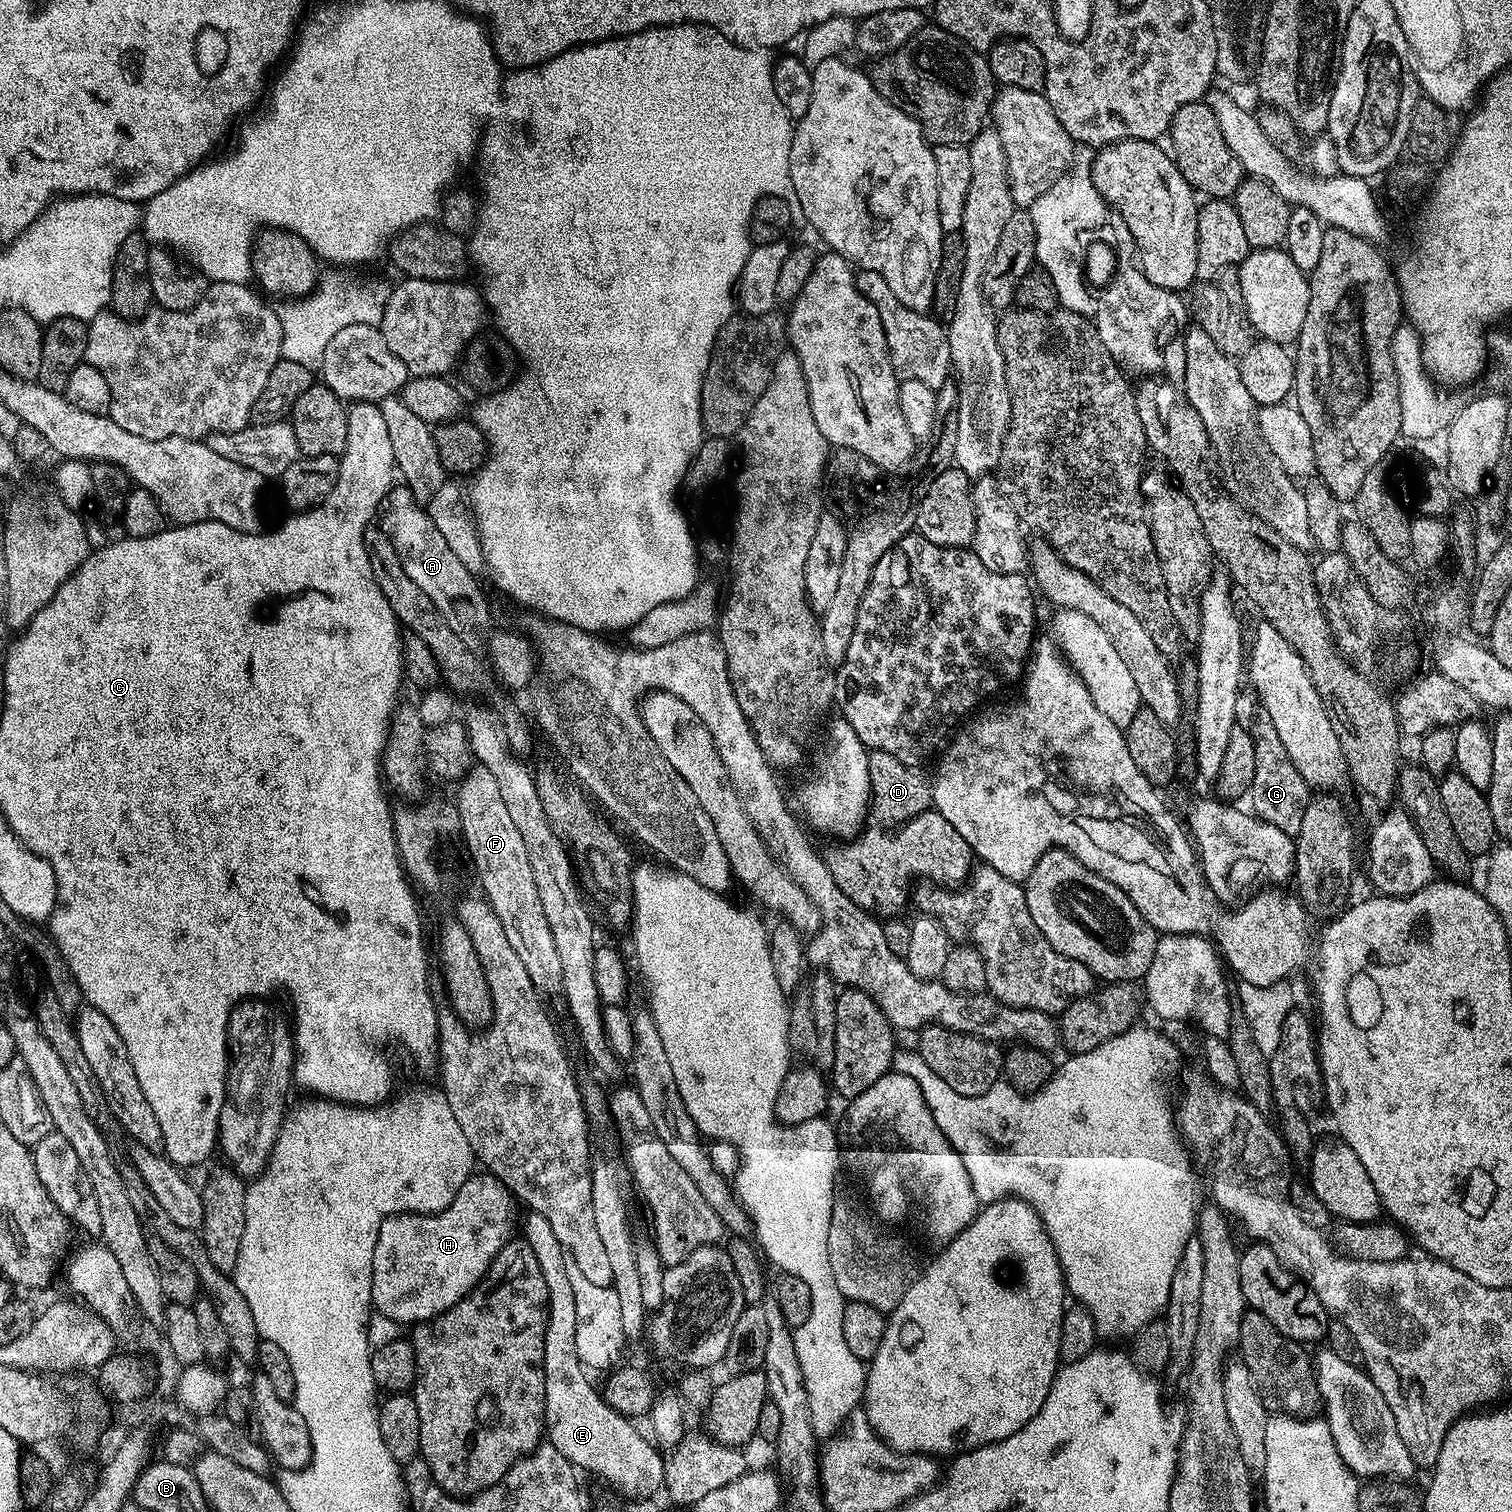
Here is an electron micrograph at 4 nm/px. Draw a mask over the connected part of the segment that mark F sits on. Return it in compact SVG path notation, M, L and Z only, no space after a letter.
M472 766L465 771L459 781L460 793L454 803L455 815L460 818L459 831L464 832L464 844L468 847L468 856L476 867L476 876L480 879L483 899L498 914L498 922L502 922L502 930L506 930L506 938L518 958L522 958L522 966L526 966L526 974L530 974L530 982L537 993L556 992L562 978L562 962L558 962L558 949L554 947L554 934L550 934L550 922L546 922L546 914L542 910L542 898L538 894L538 886L534 883L534 870L530 870L530 858L526 854L526 846L513 820L502 803L502 794L498 794L498 782L494 782L494 774L483 766Z

